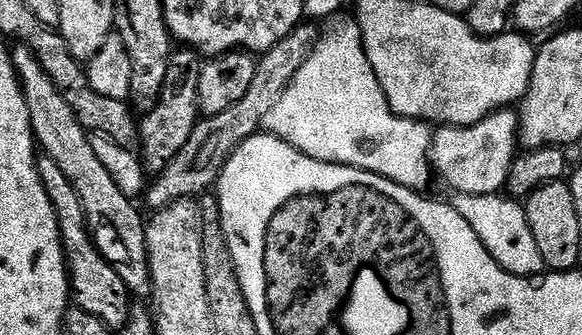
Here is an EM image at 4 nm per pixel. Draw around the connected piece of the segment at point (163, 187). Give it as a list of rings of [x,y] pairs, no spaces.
[[[309,23],[297,26],[287,39],[279,39],[275,47],[271,47],[266,53],[257,57],[255,67],[255,79],[247,90],[247,95],[235,103],[235,107],[227,107],[227,111],[219,111],[219,115],[210,117],[202,116],[198,120],[195,131],[191,131],[191,139],[175,159],[171,159],[169,166],[152,178],[151,184],[143,194],[143,201],[150,205],[150,210],[164,209],[165,206],[205,195],[216,186],[221,177],[223,167],[229,161],[238,147],[248,139],[254,137],[265,121],[267,111],[275,105],[283,95],[283,91],[295,79],[295,75],[303,67],[303,63],[310,56],[313,49],[313,40],[317,37],[315,30]]]

